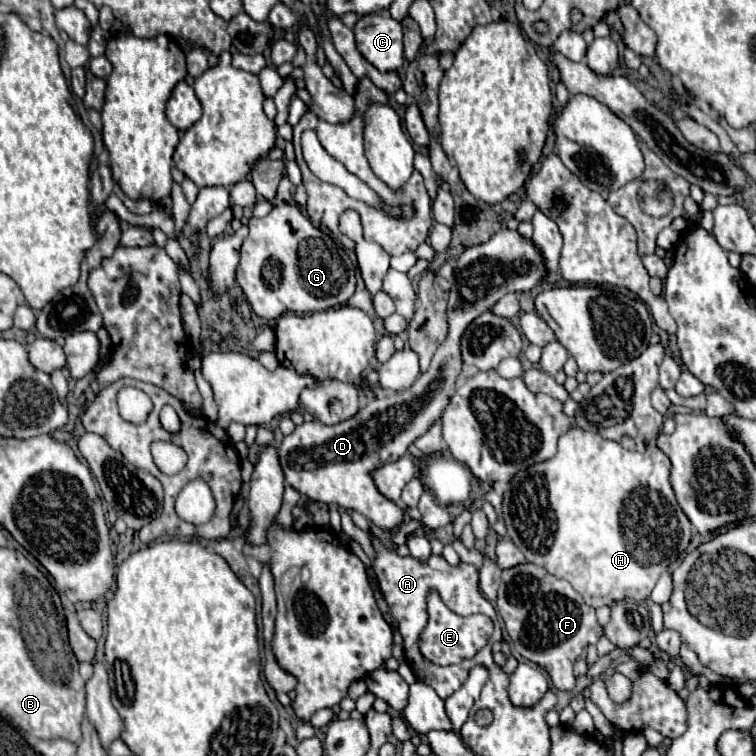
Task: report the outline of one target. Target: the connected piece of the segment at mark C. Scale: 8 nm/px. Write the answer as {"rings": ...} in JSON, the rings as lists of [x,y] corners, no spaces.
{"rings":[[[387,11],[359,17],[353,33],[359,53],[381,73],[403,65],[403,27]]]}

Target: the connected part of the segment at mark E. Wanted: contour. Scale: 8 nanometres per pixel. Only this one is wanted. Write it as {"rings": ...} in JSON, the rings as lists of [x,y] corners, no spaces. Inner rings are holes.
{"rings":[[[437,593],[429,595],[427,607],[429,607],[429,621],[419,635],[419,649],[421,649],[421,655],[425,655],[425,659],[429,659],[431,663],[453,665],[463,659],[471,659],[481,647],[485,647],[485,643],[493,633],[493,621],[487,615],[459,617],[457,613],[445,607],[445,603],[439,599]]]}

